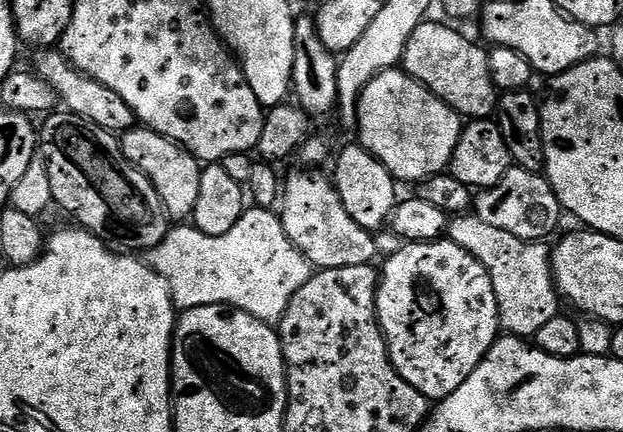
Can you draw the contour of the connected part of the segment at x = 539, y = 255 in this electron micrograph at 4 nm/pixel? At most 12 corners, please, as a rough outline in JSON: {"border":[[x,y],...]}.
{"border":[[475,214],[452,242],[492,279],[499,327],[523,340],[559,317],[547,243]]}

